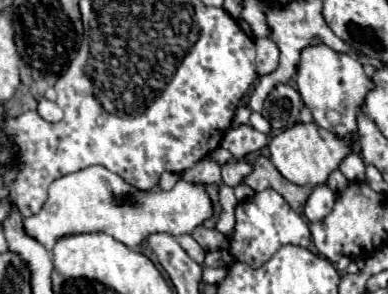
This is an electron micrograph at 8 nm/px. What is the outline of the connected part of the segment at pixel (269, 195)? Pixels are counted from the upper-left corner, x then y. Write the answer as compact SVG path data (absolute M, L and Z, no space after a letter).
M265 189L261 193L255 193L251 199L241 201L235 207L235 229L233 229L231 237L219 233L217 229L207 229L207 227L199 225L193 231L193 239L205 251L227 249L231 253L233 261L241 261L241 263L247 263L249 267L257 269L265 261L269 261L269 257L273 257L273 253L277 253L277 249L281 249L287 243L295 243L299 247L309 247L311 231L309 231L309 223L301 215L293 213L293 209L289 209L289 203L277 191Z

